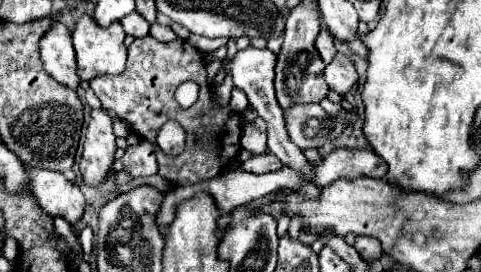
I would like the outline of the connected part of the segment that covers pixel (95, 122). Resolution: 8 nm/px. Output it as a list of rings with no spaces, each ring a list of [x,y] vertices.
[[[93,110],[83,146],[83,156],[79,162],[81,178],[85,184],[99,186],[109,178],[115,150],[117,146],[113,134],[113,120],[103,110]]]

